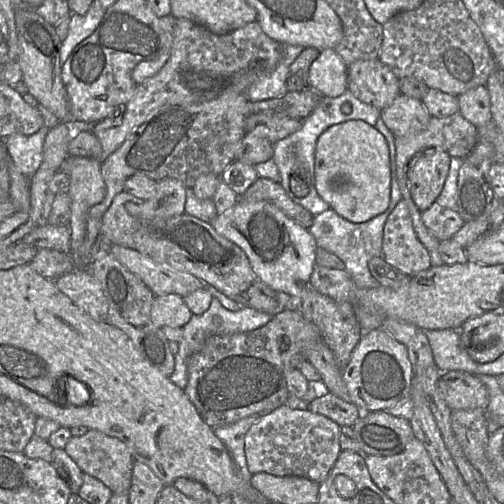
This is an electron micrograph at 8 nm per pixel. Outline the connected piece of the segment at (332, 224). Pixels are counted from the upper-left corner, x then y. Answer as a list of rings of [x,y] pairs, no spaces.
[[[381,117],[378,118],[375,129],[386,139],[389,147],[391,167],[391,194],[388,209],[364,223],[353,223],[337,214],[332,208],[315,216],[309,228],[313,235],[317,248],[322,248],[343,261],[346,271],[359,288],[374,288],[379,282],[371,274],[368,263],[374,257],[382,256],[383,231],[385,222],[395,206],[402,200],[402,194],[396,176],[396,147],[395,135],[389,130]]]

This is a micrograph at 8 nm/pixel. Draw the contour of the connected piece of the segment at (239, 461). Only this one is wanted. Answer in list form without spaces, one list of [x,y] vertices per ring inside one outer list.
[[[250,416],[231,425],[213,429],[218,439],[224,444],[233,458],[241,476],[249,482],[251,482],[252,473],[249,471],[245,455],[245,435],[258,418],[256,416]]]

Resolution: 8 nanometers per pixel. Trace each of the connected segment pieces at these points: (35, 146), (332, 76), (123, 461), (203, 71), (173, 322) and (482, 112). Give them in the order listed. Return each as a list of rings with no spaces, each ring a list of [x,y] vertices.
[[[44,124],[39,131],[32,135],[13,134],[6,139],[1,139],[8,152],[11,163],[21,174],[28,178],[34,175],[43,161],[43,149],[49,130],[50,129]]]
[[[331,48],[323,49],[309,68],[309,88],[322,96],[338,97],[347,89],[347,65]]]
[[[88,429],[82,435],[72,435],[65,446],[65,451],[83,473],[102,482],[112,493],[128,491],[131,485],[134,459],[129,447],[120,439],[98,430]]]
[[[178,18],[174,26],[170,57],[163,68],[140,85],[137,85],[132,97],[117,114],[88,127],[102,146],[102,154],[99,161],[104,161],[124,142],[132,131],[138,128],[158,109],[172,105],[208,102],[216,99],[224,92],[246,93],[252,84],[267,76],[276,68],[281,55],[281,44],[270,38],[256,20],[226,34],[218,35],[195,21]]]
[[[168,294],[154,299],[150,319],[159,328],[183,328],[191,316],[192,313],[187,307],[184,297]]]
[[[485,85],[470,89],[457,97],[459,113],[476,127],[493,120],[489,92]]]

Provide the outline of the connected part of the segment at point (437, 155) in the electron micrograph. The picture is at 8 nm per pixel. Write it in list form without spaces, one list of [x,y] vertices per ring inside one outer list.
[[[430,148],[414,156],[408,163],[410,195],[421,212],[437,201],[449,174],[450,159],[445,151]]]

